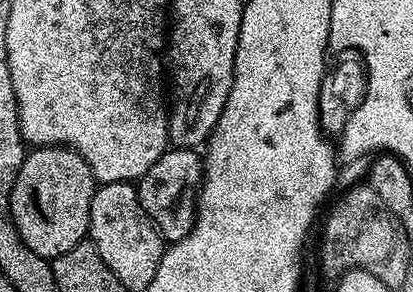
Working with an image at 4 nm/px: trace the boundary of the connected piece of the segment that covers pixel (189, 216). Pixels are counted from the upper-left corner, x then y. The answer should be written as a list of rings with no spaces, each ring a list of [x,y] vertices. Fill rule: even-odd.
[[[173,146],[161,155],[159,162],[155,162],[151,170],[147,170],[147,174],[143,174],[136,181],[139,202],[147,218],[151,218],[151,222],[157,227],[162,241],[172,242],[187,238],[190,228],[193,227],[202,179],[202,157],[194,149]]]

